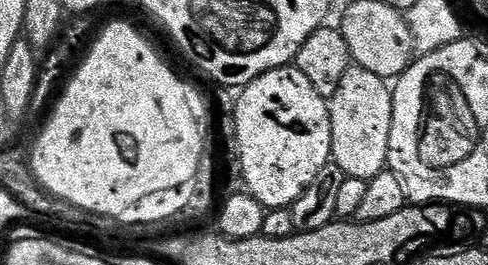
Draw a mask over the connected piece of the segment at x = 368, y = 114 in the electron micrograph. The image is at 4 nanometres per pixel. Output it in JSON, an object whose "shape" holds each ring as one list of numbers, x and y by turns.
{"shape":[[351,65,336,88,336,96,329,99,330,119,332,120,332,160,343,169,348,178,371,179,387,169,388,136,392,132,392,86,387,79,368,72,368,68]]}

